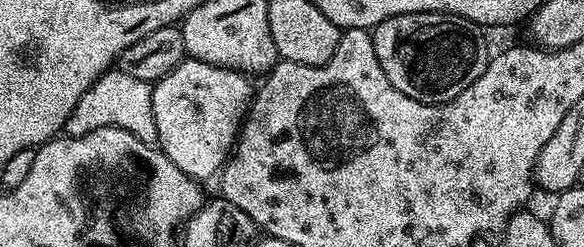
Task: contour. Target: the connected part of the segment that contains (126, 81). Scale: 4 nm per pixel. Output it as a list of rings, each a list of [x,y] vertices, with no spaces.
[[[118,70],[103,72],[94,86],[90,86],[90,90],[82,94],[70,118],[64,123],[63,131],[69,136],[81,136],[99,128],[121,128],[134,134],[142,142],[156,144],[152,84],[142,78],[134,78],[131,74],[122,74]]]

